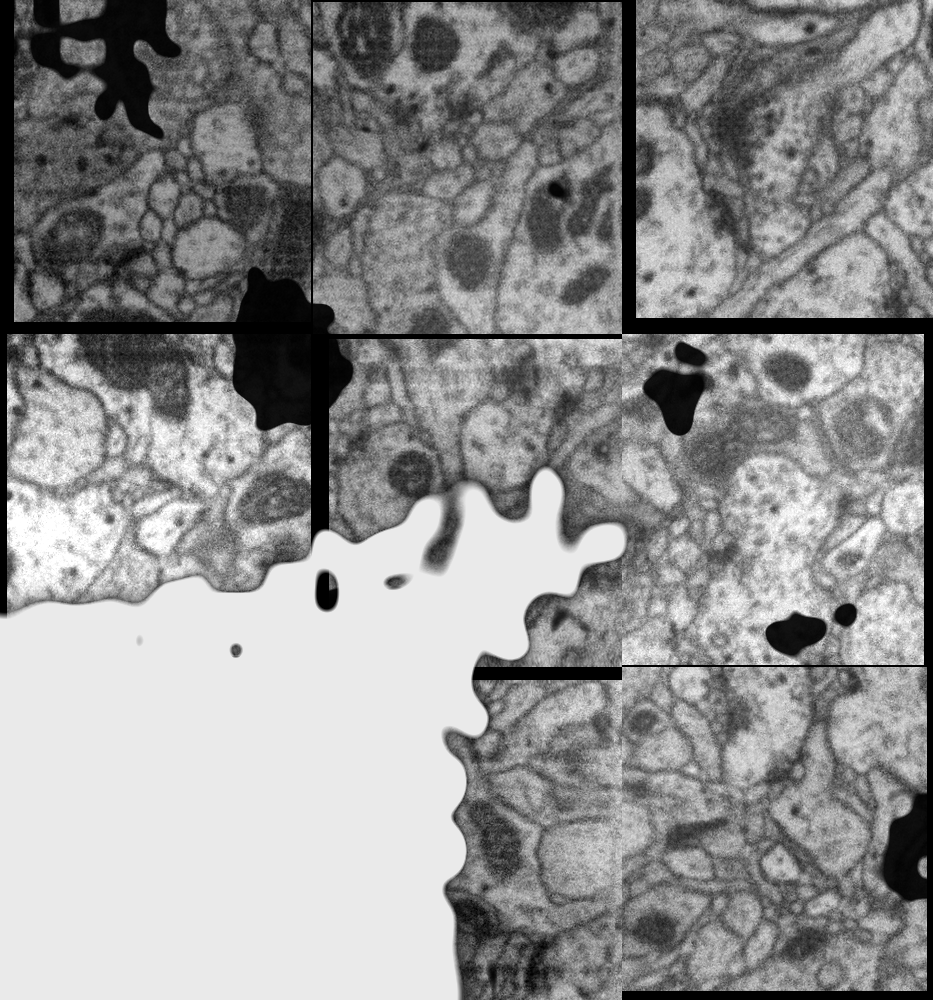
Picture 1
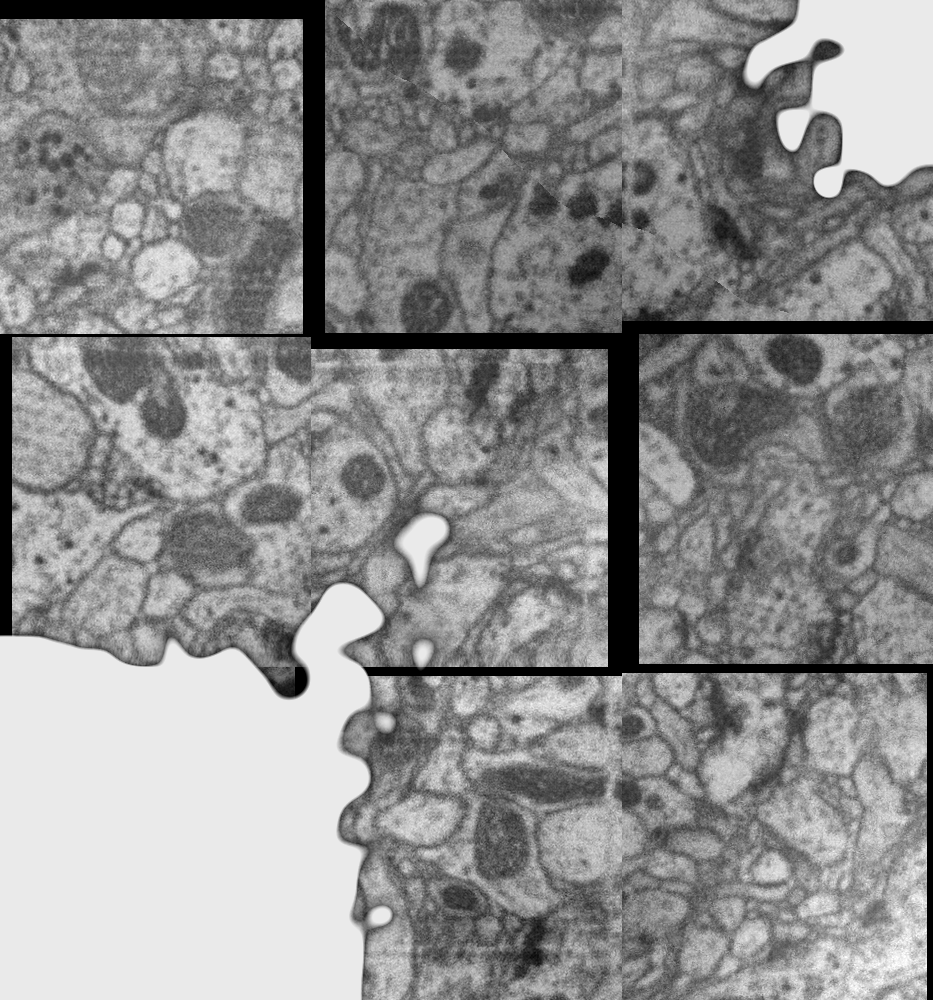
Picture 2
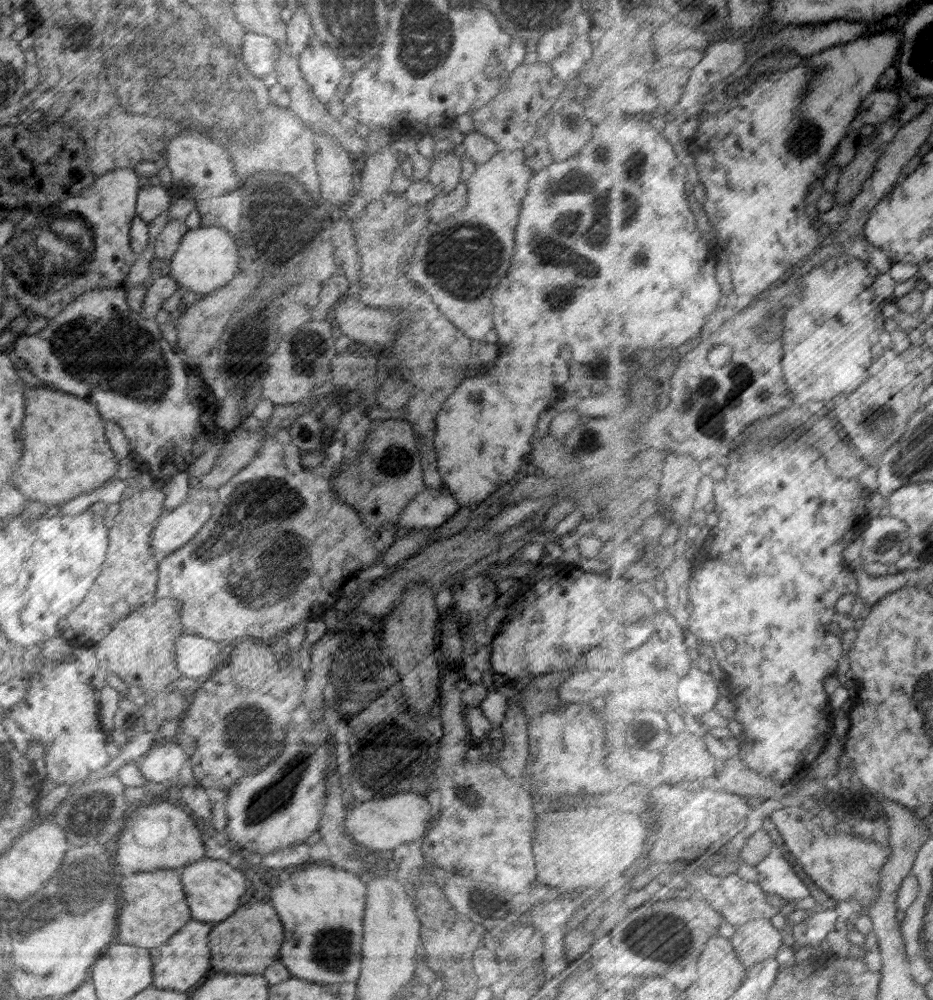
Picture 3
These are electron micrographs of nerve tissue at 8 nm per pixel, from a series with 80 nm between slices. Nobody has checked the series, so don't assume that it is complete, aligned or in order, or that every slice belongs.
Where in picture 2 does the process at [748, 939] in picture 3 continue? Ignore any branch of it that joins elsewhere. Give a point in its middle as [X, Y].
[728, 911]

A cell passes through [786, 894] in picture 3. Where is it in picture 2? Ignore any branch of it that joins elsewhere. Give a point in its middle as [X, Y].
[774, 867]

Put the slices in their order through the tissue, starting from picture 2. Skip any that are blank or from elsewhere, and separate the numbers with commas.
2, 1, 3

